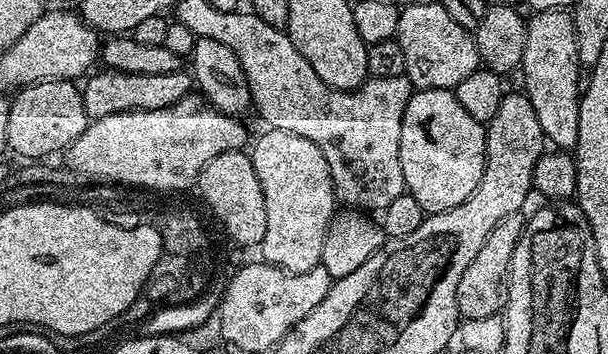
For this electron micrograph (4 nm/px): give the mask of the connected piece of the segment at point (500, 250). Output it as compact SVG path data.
M518 213L506 216L498 224L494 224L494 232L486 236L486 244L482 244L478 256L474 256L466 272L462 272L462 280L458 280L458 308L461 319L485 318L503 311L508 300L510 260L514 260L514 248L518 248L525 221L525 215Z

